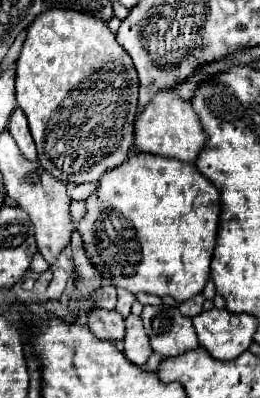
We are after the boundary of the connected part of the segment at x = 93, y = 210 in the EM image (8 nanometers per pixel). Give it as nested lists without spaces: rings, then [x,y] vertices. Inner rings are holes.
[[[132,153],[122,165],[100,177],[96,191],[84,201],[84,205],[86,215],[80,219],[76,231],[82,237],[86,257],[102,279],[112,283],[116,289],[126,289],[134,295],[170,295],[176,301],[186,301],[202,293],[210,277],[210,261],[216,245],[220,193],[192,163],[150,153]]]

